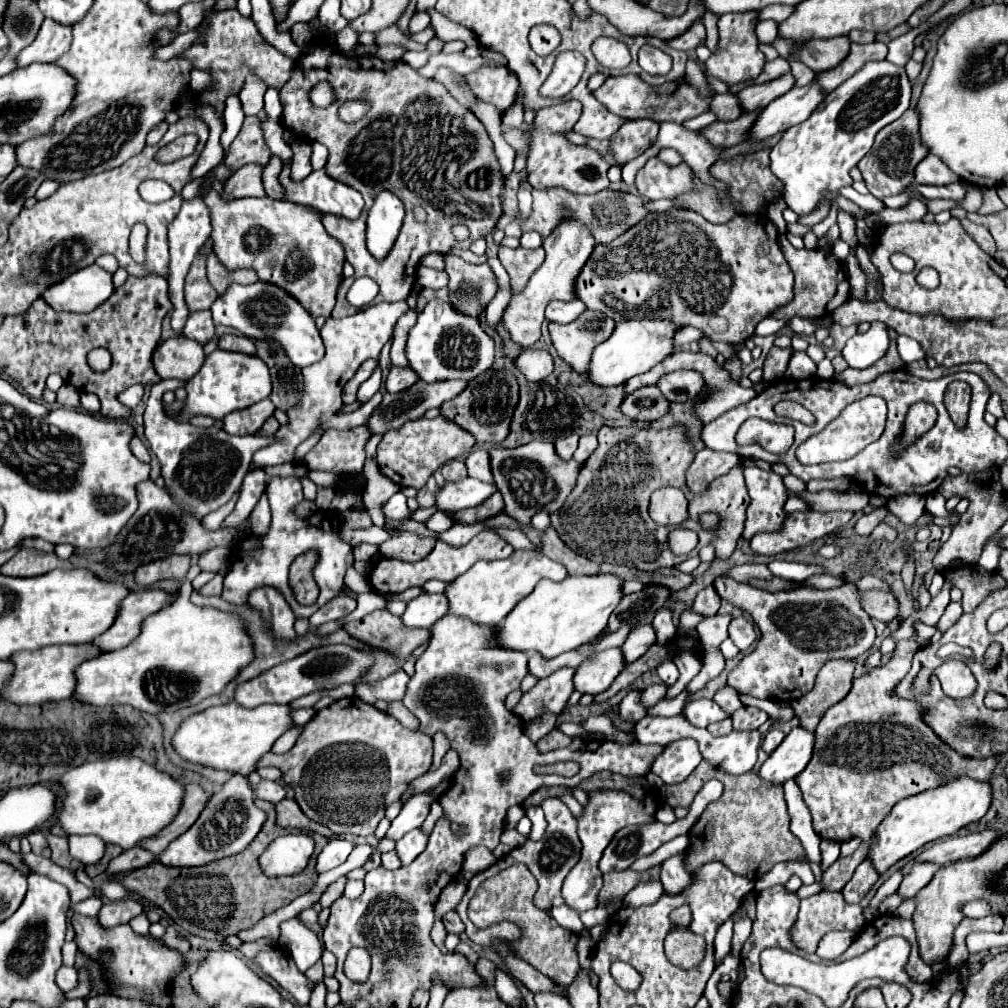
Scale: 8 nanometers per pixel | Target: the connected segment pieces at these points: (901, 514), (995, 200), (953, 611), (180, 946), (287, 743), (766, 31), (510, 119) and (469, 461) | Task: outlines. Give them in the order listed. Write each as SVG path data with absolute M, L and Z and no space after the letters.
M896 496L888 500L888 510L900 518L900 522L904 522L906 526L914 526L914 522L922 516L924 512L924 496Z
M984 188L984 204L980 206L978 214L994 214L994 212L1002 212L1006 208L1006 204L996 196L994 188Z
M950 602L948 608L946 608L946 612L944 612L944 616L942 616L940 622L936 624L936 628L938 628L940 632L946 632L950 626L954 626L954 624L960 620L962 614L964 614L964 612L962 612L960 602Z
M169 925L165 934L160 938L156 938L156 940L183 953L189 951L191 948L188 941L178 937L177 931L173 925Z
M294 726L291 730L285 732L280 738L278 738L272 746L272 751L274 753L287 752L294 746L300 732L302 732L302 726Z
M772 20L758 22L758 24L756 24L756 28L754 28L754 34L756 34L756 38L758 38L762 44L772 46L772 44L774 44L774 40L776 40L776 36L778 36L776 22L772 22Z
M514 103L514 108L510 108L504 114L504 124L512 126L512 128L528 128L528 124L524 122L524 111L519 103Z
M484 448L474 450L468 458L466 458L466 466L468 466L468 476L478 478L478 480L486 480L492 482L492 472L490 472L490 458L488 452Z

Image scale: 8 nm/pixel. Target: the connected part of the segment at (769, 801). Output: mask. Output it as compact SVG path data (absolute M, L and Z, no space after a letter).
M702 762L698 768L696 768L696 774L690 774L684 782L676 784L676 786L670 786L668 790L660 788L656 790L660 802L666 802L670 804L672 808L682 807L689 808L696 792L702 788L702 784L710 778L718 778L724 786L726 786L726 792L722 794L722 798L714 802L702 812L700 820L690 828L688 836L690 839L690 845L685 852L684 865L688 873L698 870L702 864L710 864L710 862L722 862L726 868L730 868L734 874L738 876L746 876L748 880L758 880L762 878L768 868L772 868L774 864L778 862L786 862L786 860L804 860L806 858L806 850L804 846L800 844L800 840L790 832L790 816L788 816L788 810L786 810L786 802L784 802L784 792L782 792L782 786L776 786L776 784L768 784L768 782L762 782L758 780L758 774L756 772L748 772L744 776L728 776L726 772L722 770L716 770L712 766L708 766L706 762Z

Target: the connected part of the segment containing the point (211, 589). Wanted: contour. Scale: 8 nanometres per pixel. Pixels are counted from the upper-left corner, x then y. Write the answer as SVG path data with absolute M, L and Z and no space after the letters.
M216 574L215 577L211 580L210 585L203 586L198 592L205 596L220 595L223 589L223 578L221 579L220 574Z

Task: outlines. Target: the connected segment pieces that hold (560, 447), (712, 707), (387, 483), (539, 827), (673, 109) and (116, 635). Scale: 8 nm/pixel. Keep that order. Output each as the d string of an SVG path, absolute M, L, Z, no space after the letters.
M570 434L570 436L564 436L564 438L558 438L556 442L554 442L554 448L556 448L556 452L558 452L558 456L562 458L562 460L570 460L572 458L572 454L574 454L574 450L576 450L576 446L578 446L578 434Z
M706 698L694 700L690 702L690 706L686 706L686 720L696 728L706 728L710 722L718 722L724 718L726 714L718 708L718 704Z
M380 434L373 435L366 442L366 464L362 470L362 474L366 474L366 478L368 478L362 498L366 500L366 510L370 514L373 524L381 528L385 525L381 506L392 494L396 494L400 490L400 486L394 484L390 478L386 478L376 464L376 446L382 437L383 435Z
M528 808L526 816L528 816L530 822L532 822L532 830L530 830L528 840L538 842L538 840L544 836L546 826L548 826L548 822L546 822L546 818L544 818L544 814L542 814L542 808Z
M626 74L626 76L614 76L606 78L606 82L594 92L594 96L616 116L622 116L626 120L638 120L638 118L650 118L656 122L662 120L674 120L682 124L688 118L694 118L702 112L706 112L710 98L700 98L698 90L686 84L684 80L668 82L658 88L646 84L638 74Z
M162 590L130 592L118 608L118 620L114 620L114 624L102 636L96 636L90 644L100 652L110 652L126 646L138 636L142 620L164 606L166 596L168 594Z

